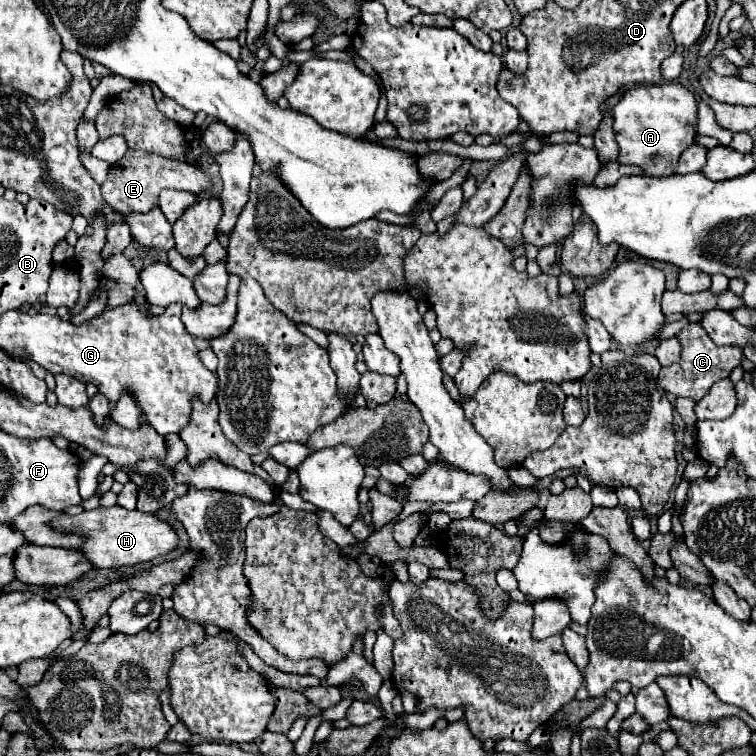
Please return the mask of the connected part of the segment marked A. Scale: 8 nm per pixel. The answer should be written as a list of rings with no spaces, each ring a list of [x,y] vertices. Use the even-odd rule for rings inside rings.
[[[678,82],[628,88],[612,108],[614,134],[620,148],[618,162],[644,168],[648,176],[670,176],[680,154],[696,136],[696,96]]]

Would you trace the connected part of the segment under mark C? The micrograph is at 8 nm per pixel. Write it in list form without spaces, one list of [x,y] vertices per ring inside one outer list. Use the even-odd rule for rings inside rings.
[[[688,324],[686,328],[682,328],[676,336],[682,344],[682,356],[676,364],[666,366],[660,370],[658,374],[658,382],[660,386],[674,394],[674,396],[684,396],[684,398],[692,398],[696,402],[700,402],[704,398],[704,394],[708,394],[710,386],[714,382],[718,382],[720,378],[728,378],[730,372],[740,366],[742,362],[742,348],[736,346],[716,346],[708,334],[704,332],[704,328],[700,324]]]

